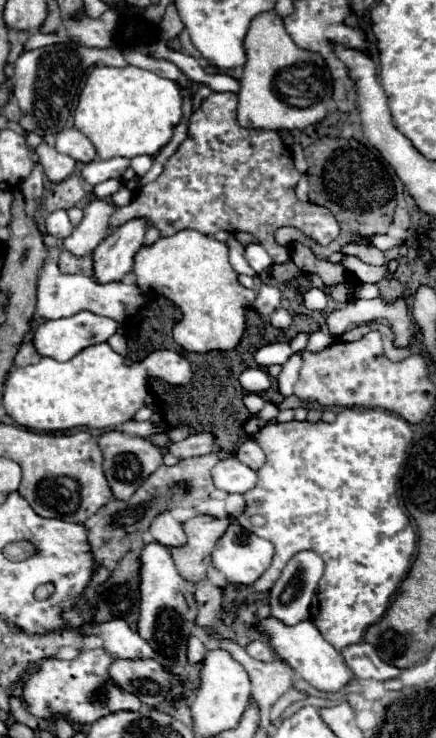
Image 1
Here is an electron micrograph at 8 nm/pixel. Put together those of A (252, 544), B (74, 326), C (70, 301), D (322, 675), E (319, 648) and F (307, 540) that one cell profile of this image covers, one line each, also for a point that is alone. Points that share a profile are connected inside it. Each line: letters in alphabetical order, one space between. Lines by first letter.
A
B
C
D E
F

